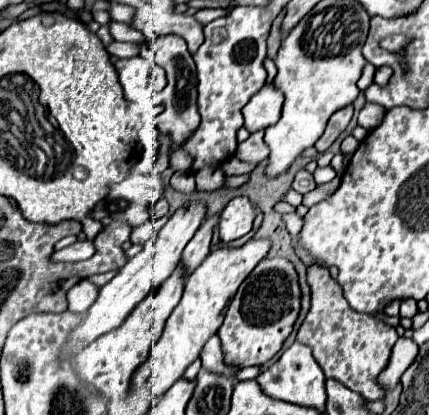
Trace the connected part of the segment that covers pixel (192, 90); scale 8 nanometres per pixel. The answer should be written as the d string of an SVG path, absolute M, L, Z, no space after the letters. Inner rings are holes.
M174 34L162 36L156 42L142 42L142 44L146 44L150 60L160 64L168 76L166 88L160 94L156 94L156 102L164 106L162 114L156 116L156 128L158 132L168 132L174 142L172 148L178 148L198 128L198 122L200 122L200 114L196 106L196 66L194 66L192 54L188 52L186 42L182 42L182 38Z

